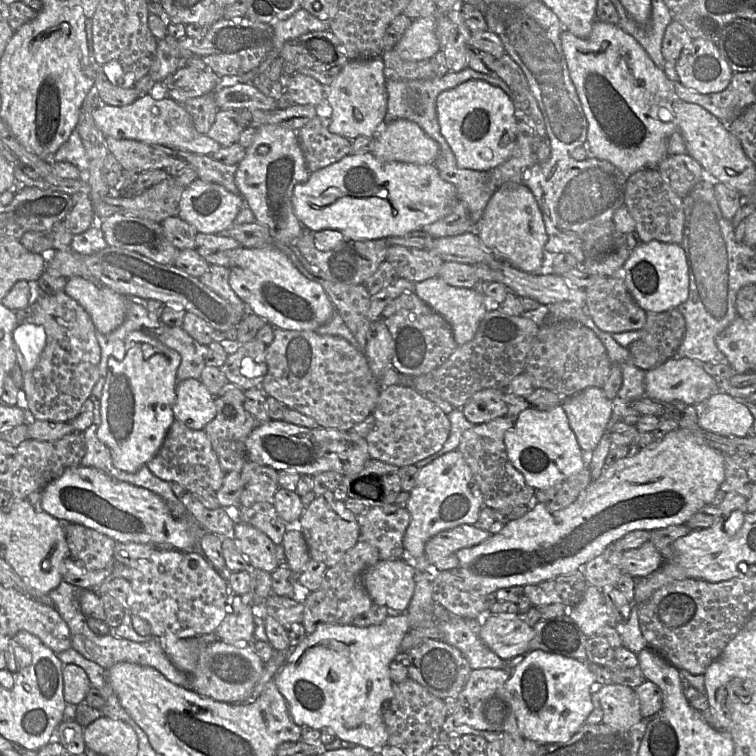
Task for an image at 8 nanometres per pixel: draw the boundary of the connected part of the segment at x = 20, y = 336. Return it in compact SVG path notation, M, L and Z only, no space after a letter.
M20 322L13 331L16 364L23 373L32 371L37 365L46 344L46 333L42 326Z

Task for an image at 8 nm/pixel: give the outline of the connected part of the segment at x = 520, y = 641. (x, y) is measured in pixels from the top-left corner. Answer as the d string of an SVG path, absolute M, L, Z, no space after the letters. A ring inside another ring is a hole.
M494 614L483 618L480 638L498 657L523 657L534 637L534 628L518 614Z

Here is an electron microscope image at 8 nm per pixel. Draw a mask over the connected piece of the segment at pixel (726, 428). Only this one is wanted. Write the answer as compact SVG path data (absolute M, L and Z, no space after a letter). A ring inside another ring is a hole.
M717 393L703 403L698 426L709 432L728 437L746 437L752 433L753 416L735 398Z

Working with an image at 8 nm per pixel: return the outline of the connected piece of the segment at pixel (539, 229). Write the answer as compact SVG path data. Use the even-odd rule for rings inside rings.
M506 183L499 187L486 206L476 234L500 260L512 267L531 274L545 273L548 256L544 247L548 237L543 215L525 185Z

